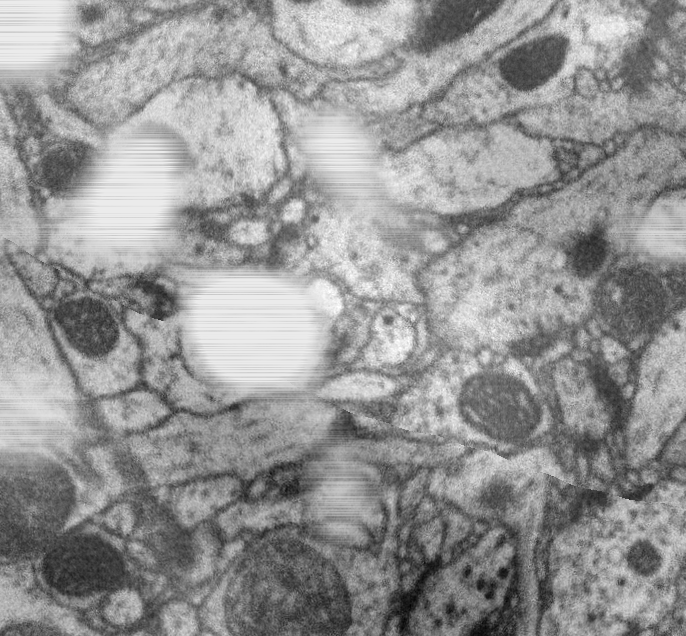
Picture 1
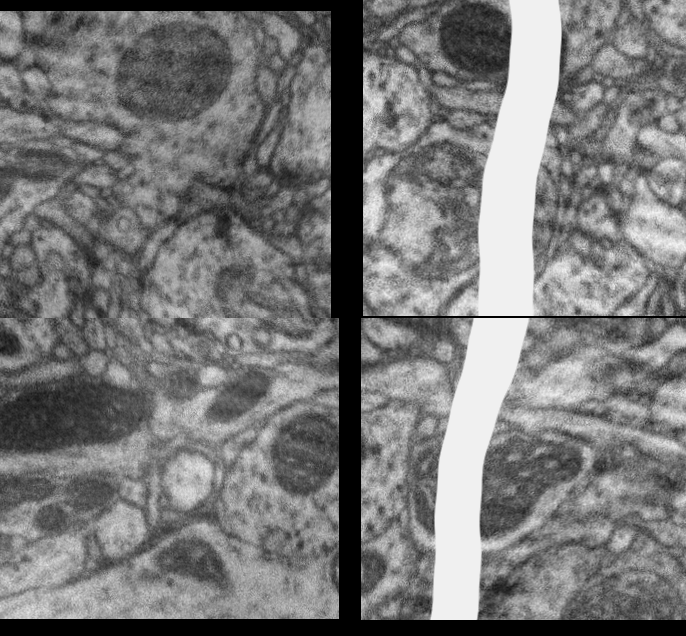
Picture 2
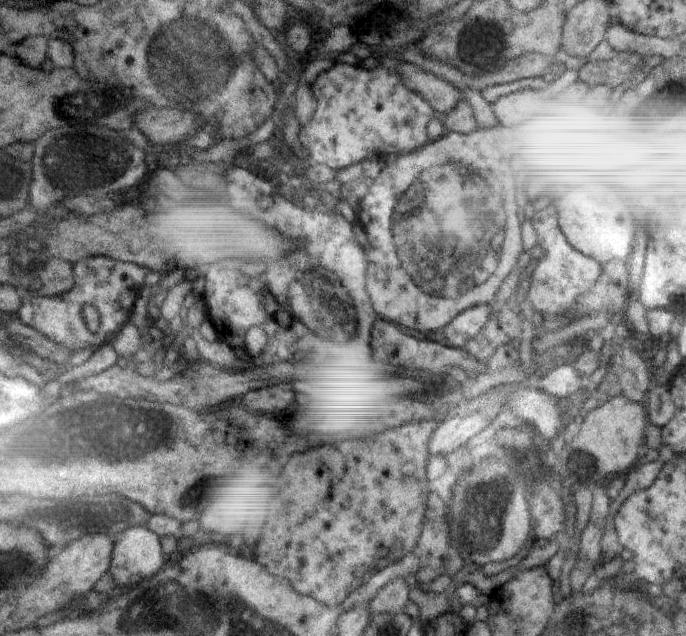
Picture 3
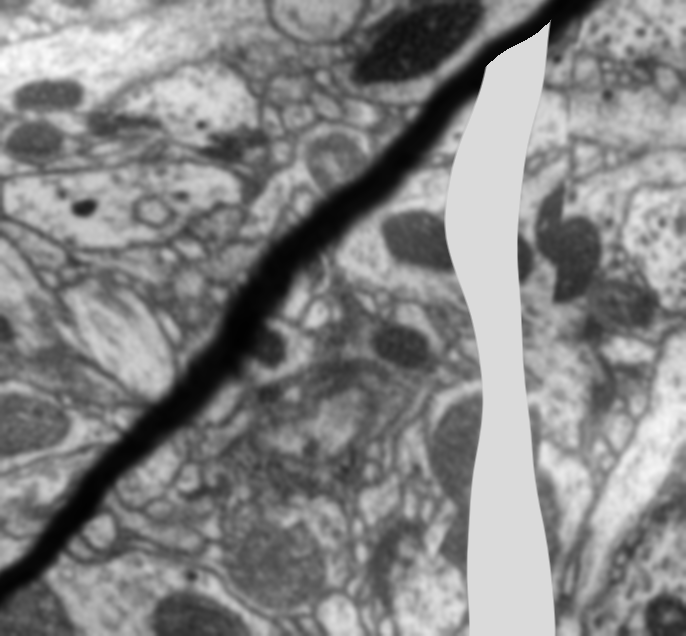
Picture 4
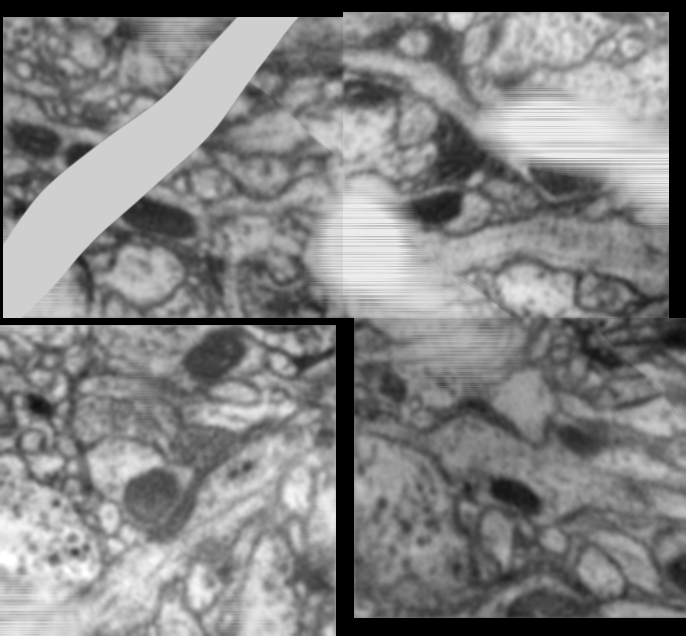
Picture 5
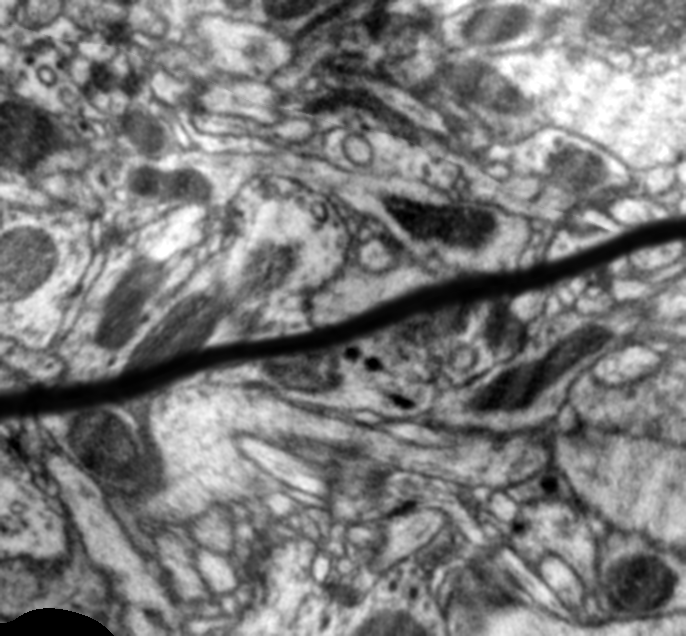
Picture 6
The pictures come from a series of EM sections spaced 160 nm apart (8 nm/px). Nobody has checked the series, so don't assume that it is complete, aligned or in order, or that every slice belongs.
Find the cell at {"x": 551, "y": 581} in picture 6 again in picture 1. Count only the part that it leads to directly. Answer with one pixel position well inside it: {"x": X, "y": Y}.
{"x": 121, "y": 610}

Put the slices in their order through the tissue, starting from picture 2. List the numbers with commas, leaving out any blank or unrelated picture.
2, 3, 5, 6, 4, 1

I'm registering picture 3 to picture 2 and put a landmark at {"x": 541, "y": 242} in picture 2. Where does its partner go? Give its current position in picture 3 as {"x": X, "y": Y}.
{"x": 495, "y": 247}

